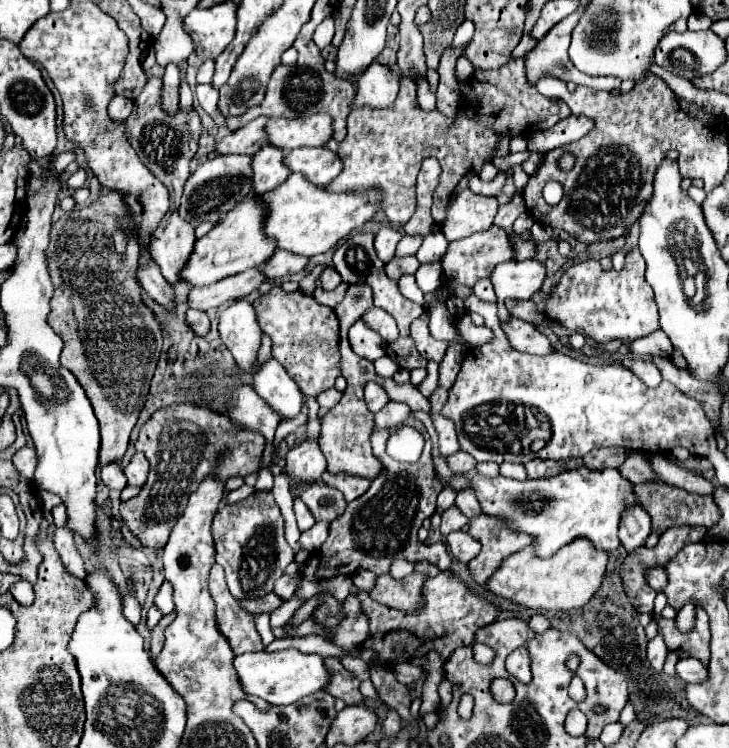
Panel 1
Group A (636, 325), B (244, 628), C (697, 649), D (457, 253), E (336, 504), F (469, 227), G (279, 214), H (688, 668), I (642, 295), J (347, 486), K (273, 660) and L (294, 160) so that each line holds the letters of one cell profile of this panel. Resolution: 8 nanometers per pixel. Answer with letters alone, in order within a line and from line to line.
A I
B
C
D
E
F
G
H
J
K
L

